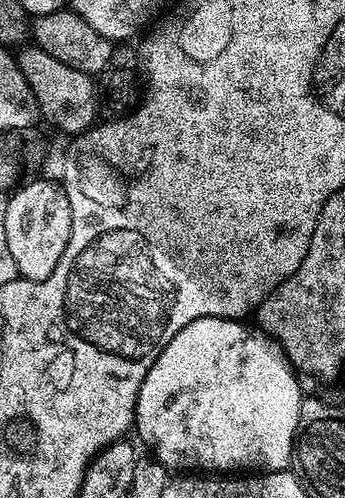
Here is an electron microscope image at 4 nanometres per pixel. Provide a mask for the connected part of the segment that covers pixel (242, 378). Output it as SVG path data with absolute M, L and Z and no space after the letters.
M211 316L200 318L196 322L184 326L184 330L180 330L180 334L176 334L176 338L172 338L172 342L168 342L168 346L164 346L164 350L158 355L156 362L152 362L152 370L148 370L148 374L140 386L140 394L136 398L132 428L135 433L138 431L139 438L151 448L149 451L152 453L153 459L167 470L173 470L173 468L178 468L174 470L201 470L206 474L238 474L243 470L257 470L262 474L285 472L291 467L294 459L300 406L304 399L298 385L298 378L299 373L287 358L285 350L257 327L249 328L242 320L225 320Z

